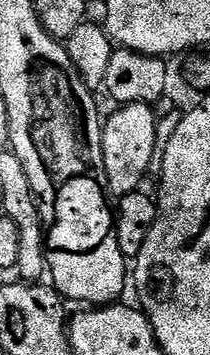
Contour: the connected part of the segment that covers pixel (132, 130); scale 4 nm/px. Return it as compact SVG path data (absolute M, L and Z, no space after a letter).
M130 102L116 108L112 115L107 115L103 123L102 152L106 168L106 186L113 195L133 194L139 188L139 182L146 176L146 170L154 151L157 116L153 107L146 102Z

